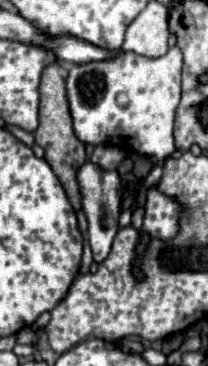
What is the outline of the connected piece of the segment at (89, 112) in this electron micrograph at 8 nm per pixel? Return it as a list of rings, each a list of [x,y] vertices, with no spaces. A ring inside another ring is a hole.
[[[177,46],[169,48],[169,52],[161,58],[139,58],[137,54],[119,52],[115,54],[115,62],[89,62],[87,66],[73,66],[67,76],[67,98],[75,136],[91,146],[111,144],[153,156],[157,160],[169,158],[175,152],[173,118],[181,98],[181,66],[183,56]]]

